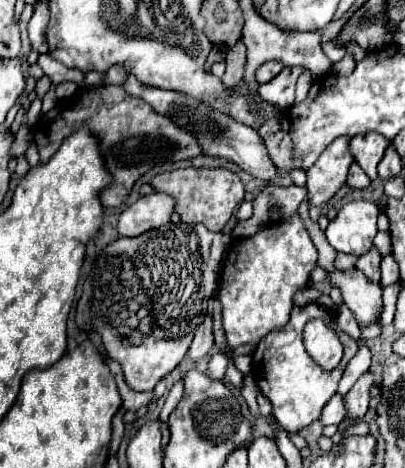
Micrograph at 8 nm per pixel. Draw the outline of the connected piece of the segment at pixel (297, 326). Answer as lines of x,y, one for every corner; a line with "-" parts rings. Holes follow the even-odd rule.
311,302
303,308
293,308
291,310
291,320
283,330
275,330
271,334
267,334
257,350
253,352
253,374
255,374
255,382
259,386
259,390
269,398
269,402
273,404
273,416
279,422
279,426
283,430
287,430
289,434
301,432
305,426
309,426
311,422
321,418
323,406
331,400
331,396
337,394
337,386
339,386
339,378
347,366
347,362
355,356
355,342
339,328
337,324
337,316
331,310
325,310
323,306
319,306
317,302
-
313,318
321,318
323,322
327,322
339,336
341,344
345,346
343,350
343,358
339,362
339,366
331,372
321,370
313,358
307,354
305,344
303,344
303,328
309,320

